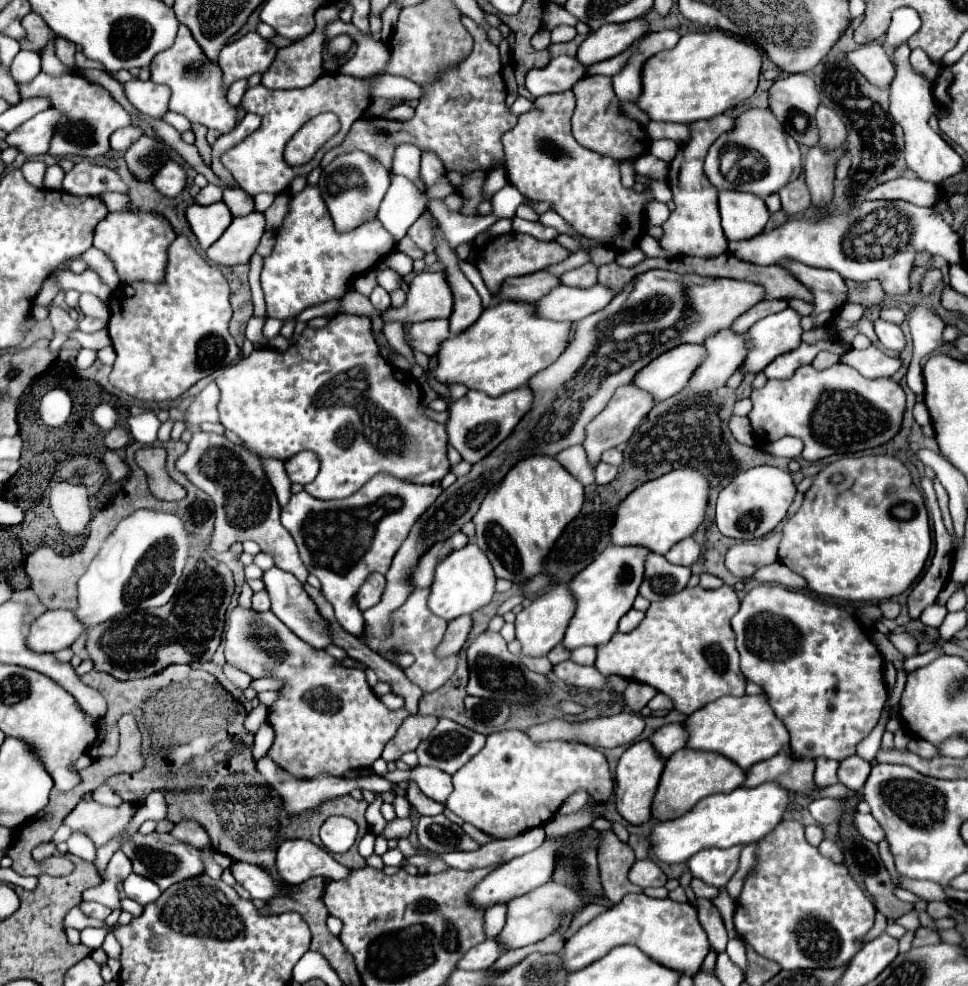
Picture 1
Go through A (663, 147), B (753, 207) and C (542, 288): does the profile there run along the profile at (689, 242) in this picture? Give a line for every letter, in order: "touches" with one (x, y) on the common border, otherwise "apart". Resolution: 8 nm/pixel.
A: touches (675, 155)
B: touches (720, 218)
C: apart

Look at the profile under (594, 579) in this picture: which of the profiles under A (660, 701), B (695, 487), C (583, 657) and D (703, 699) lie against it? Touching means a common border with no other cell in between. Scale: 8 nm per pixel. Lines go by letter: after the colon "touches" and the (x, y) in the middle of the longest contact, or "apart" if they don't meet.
A: apart
B: touches (632, 545)
C: touches (584, 645)
D: touches (608, 640)

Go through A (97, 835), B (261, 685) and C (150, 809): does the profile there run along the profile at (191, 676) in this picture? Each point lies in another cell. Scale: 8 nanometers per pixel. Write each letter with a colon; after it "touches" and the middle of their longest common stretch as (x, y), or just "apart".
A: touches (130, 802)
B: apart
C: touches (152, 792)

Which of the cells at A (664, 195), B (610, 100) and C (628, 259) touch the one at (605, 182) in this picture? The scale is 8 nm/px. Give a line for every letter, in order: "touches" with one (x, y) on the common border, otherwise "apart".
A: touches (650, 191)
B: touches (579, 142)
C: touches (625, 249)

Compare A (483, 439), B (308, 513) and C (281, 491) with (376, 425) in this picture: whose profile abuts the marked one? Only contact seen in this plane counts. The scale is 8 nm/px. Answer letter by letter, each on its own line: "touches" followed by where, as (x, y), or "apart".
A: touches (446, 433)
B: touches (359, 489)
C: touches (273, 458)

